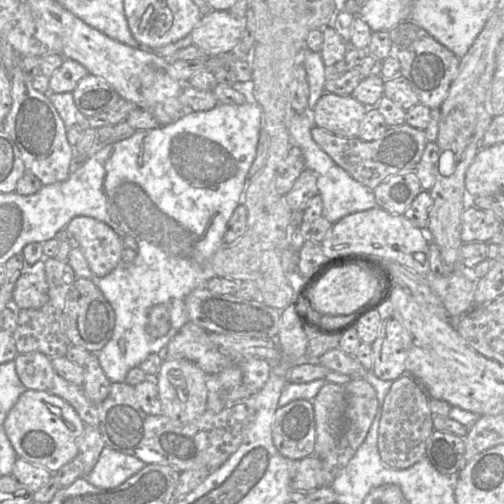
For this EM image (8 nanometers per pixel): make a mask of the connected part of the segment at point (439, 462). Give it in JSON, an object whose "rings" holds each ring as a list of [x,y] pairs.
{"rings":[[[434,430],[427,440],[426,455],[439,472],[456,476],[465,465],[464,438]]]}

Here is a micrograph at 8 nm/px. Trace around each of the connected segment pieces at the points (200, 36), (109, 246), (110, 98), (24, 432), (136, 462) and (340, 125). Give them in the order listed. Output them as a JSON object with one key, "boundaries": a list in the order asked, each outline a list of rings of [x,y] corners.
{"boundaries":[[[[212,10],[203,16],[190,33],[193,45],[210,56],[226,54],[241,41],[246,18],[236,18],[229,11]]],[[[76,216],[67,229],[93,274],[106,276],[119,265],[123,241],[109,225],[92,217]]],[[[90,73],[78,82],[72,95],[76,107],[86,117],[111,108],[121,99],[107,81]]],[[[27,389],[9,411],[4,429],[18,458],[42,466],[54,473],[72,461],[79,452],[79,440],[85,424],[75,409],[54,394]]],[[[105,446],[87,481],[102,489],[115,488],[139,472],[146,464],[133,455]]],[[[324,92],[313,109],[315,126],[337,136],[357,137],[368,108],[352,95]]]]}

